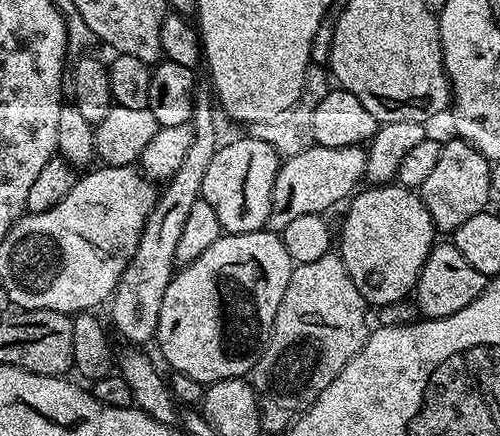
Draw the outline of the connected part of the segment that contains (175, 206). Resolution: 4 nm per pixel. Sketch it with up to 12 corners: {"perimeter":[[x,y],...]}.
{"perimeter":[[209,80],[192,147],[163,184],[109,302],[113,332],[153,342],[176,243],[220,144]]}

